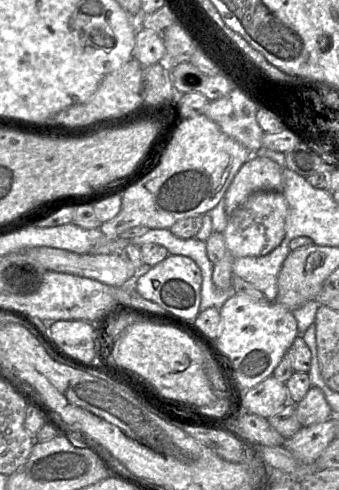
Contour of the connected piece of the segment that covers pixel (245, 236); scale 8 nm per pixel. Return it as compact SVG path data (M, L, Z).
M253 192L232 212L223 232L226 254L213 266L212 280L217 287L232 287L233 263L236 258L264 256L280 245L285 236L287 209L282 192Z

